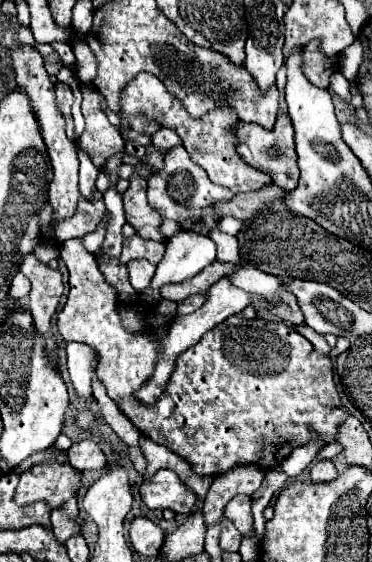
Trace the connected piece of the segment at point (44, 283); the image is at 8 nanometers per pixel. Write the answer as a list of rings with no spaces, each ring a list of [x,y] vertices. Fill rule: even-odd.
[[[33,252],[21,256],[19,270],[33,284],[33,290],[29,294],[29,310],[33,312],[33,320],[35,320],[39,332],[49,334],[49,336],[45,336],[45,340],[49,344],[49,354],[51,354],[53,360],[57,360],[57,356],[53,354],[57,344],[55,344],[55,338],[49,332],[49,324],[51,324],[51,316],[57,310],[59,298],[63,294],[61,272],[55,272],[47,264],[39,262],[39,258]]]

